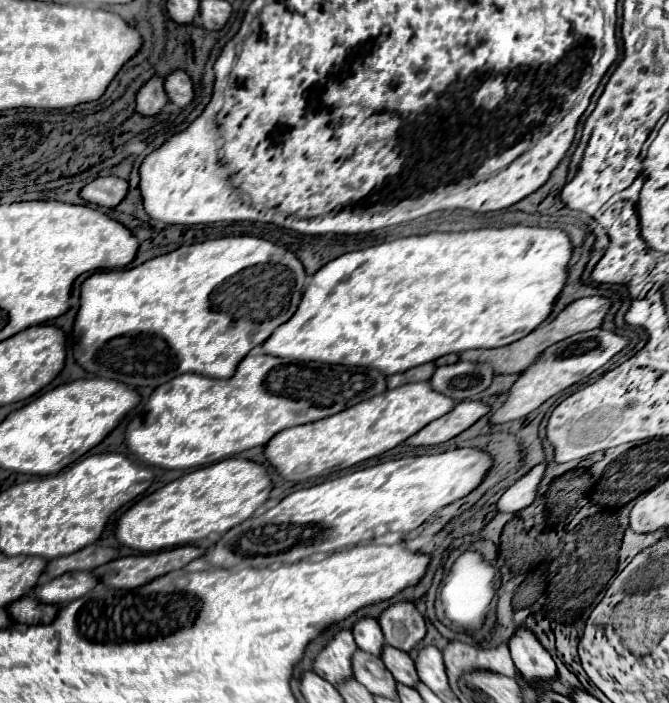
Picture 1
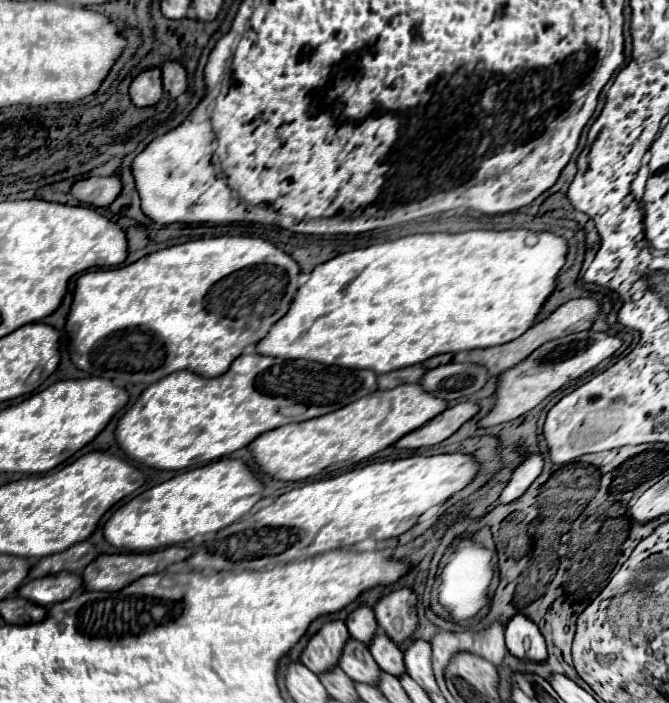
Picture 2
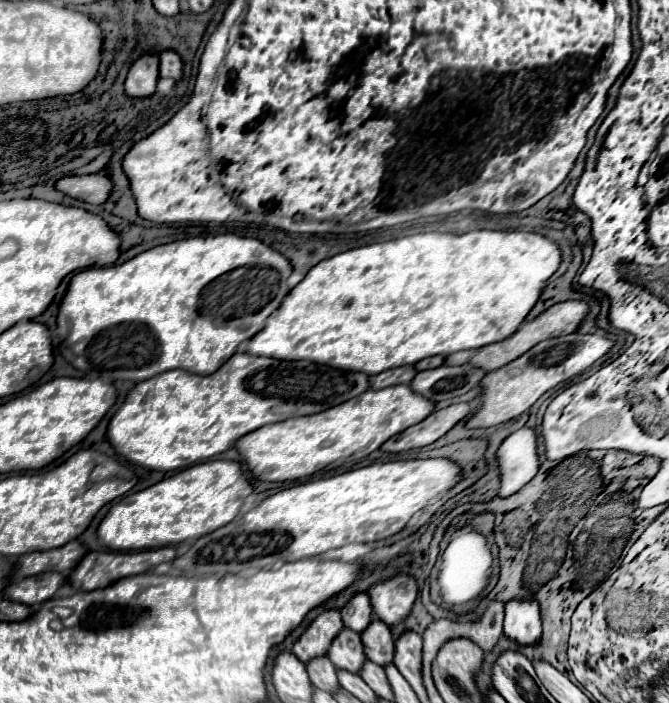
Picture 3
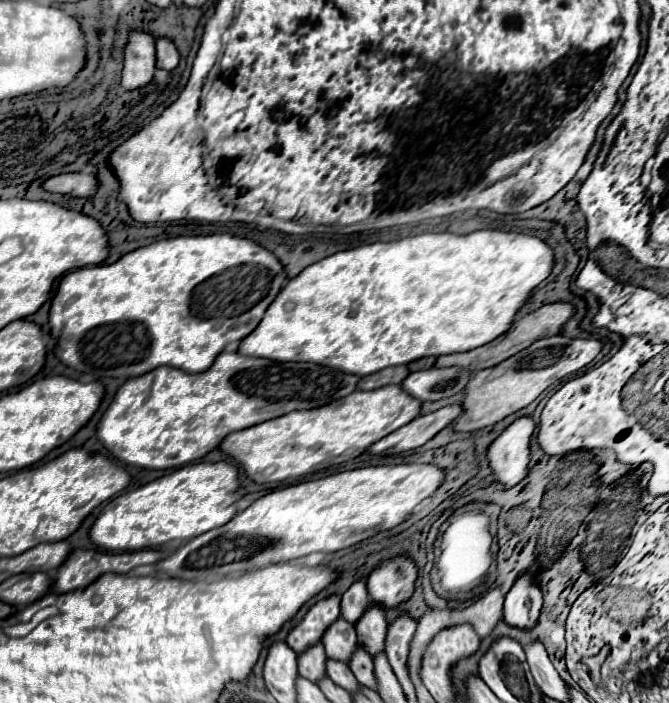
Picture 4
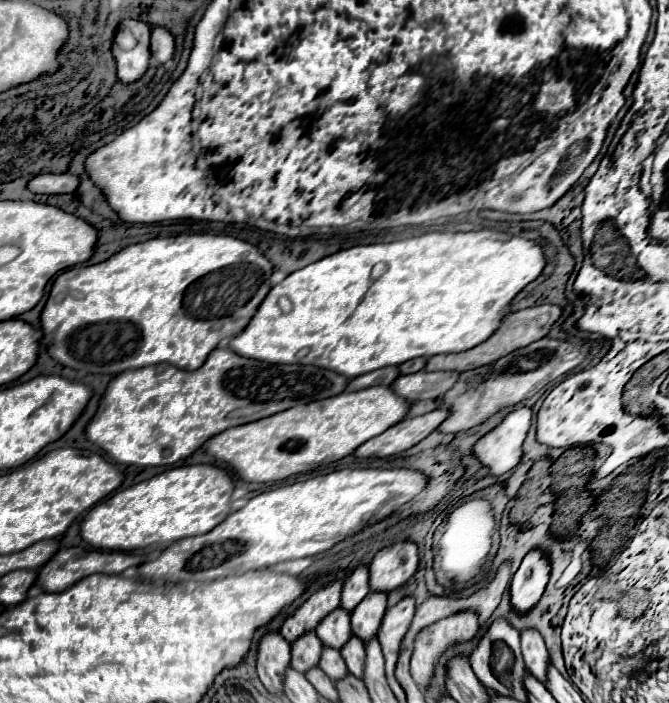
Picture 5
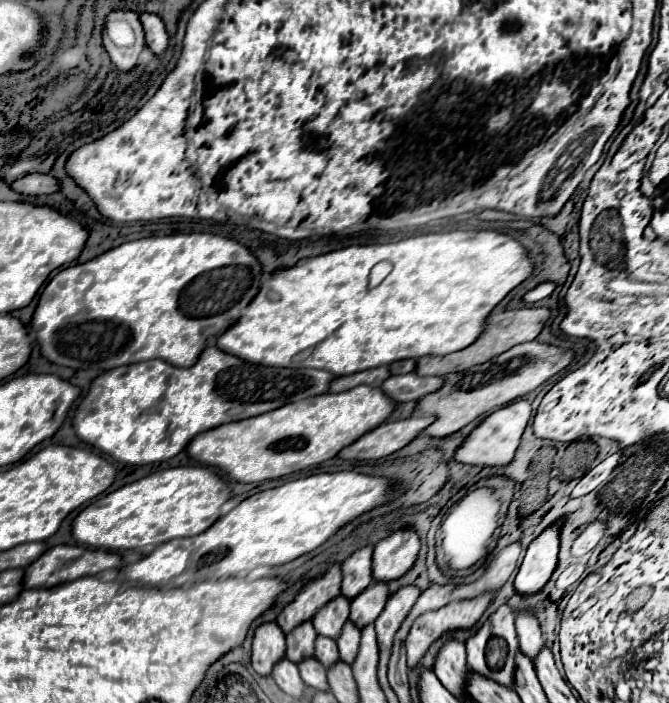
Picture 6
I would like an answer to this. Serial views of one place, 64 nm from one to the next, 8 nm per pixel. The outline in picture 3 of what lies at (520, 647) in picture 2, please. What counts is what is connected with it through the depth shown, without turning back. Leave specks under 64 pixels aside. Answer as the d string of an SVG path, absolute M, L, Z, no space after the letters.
M514 598L504 604L504 634L518 644L532 644L540 638L540 604L536 598Z

